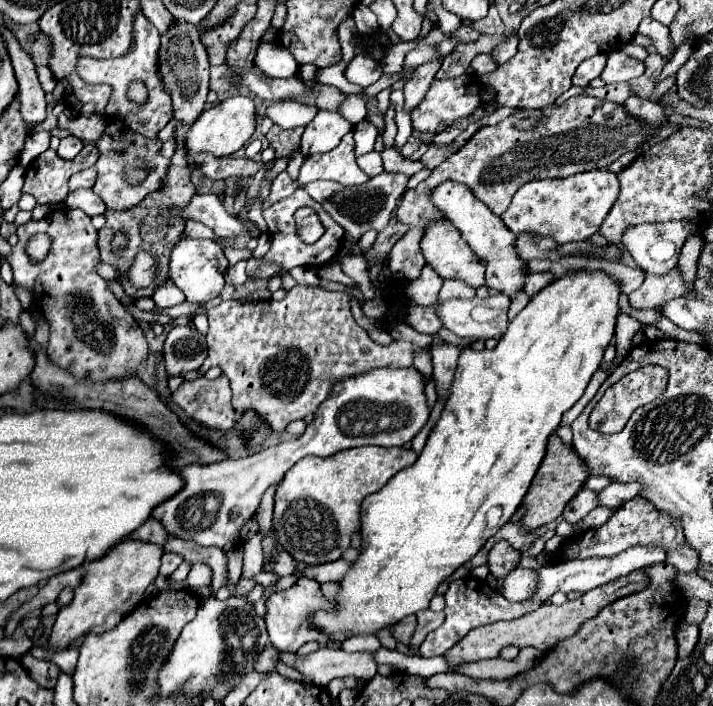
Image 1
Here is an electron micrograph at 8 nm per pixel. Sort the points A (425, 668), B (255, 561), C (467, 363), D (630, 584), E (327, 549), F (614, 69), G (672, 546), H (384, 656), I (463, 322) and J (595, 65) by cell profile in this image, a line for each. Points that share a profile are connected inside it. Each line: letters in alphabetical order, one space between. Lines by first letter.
A H
B
C
D
E
F
G
I
J

